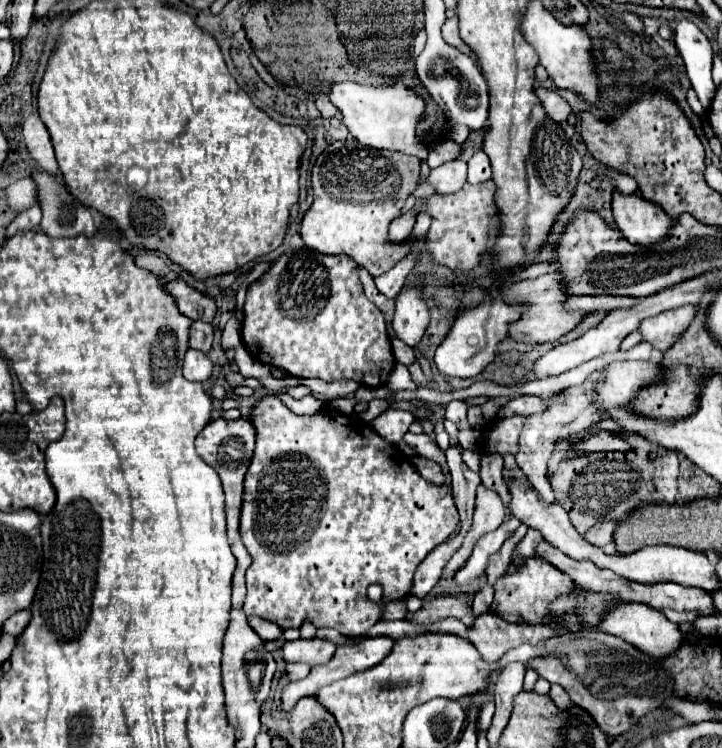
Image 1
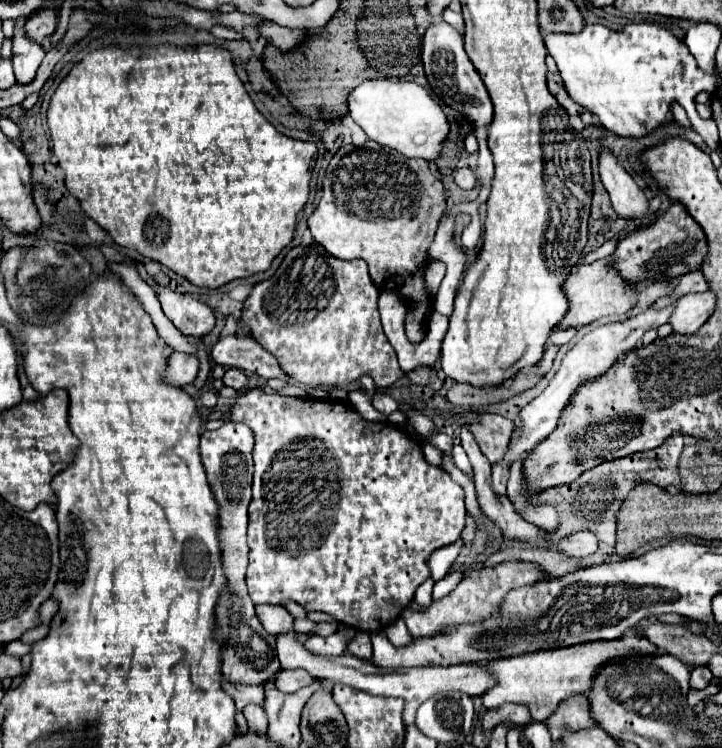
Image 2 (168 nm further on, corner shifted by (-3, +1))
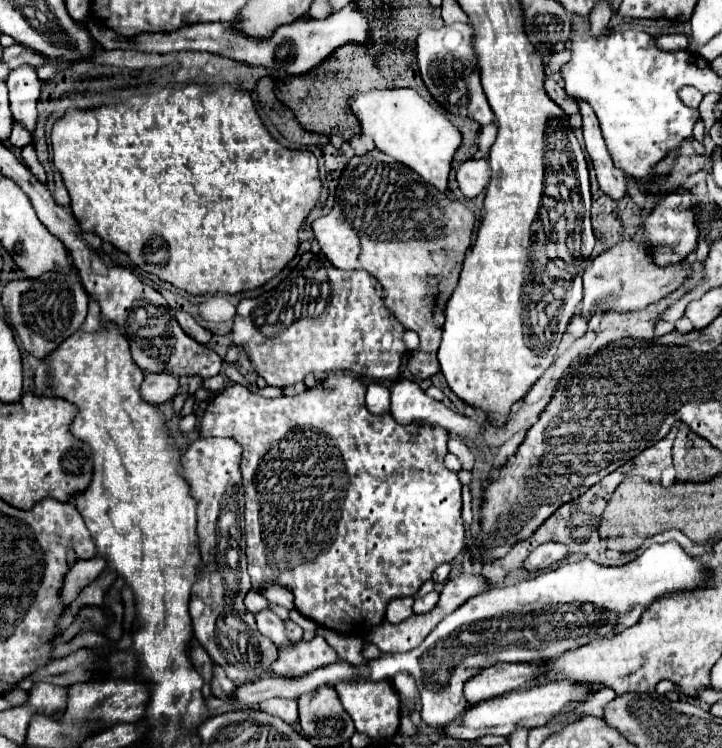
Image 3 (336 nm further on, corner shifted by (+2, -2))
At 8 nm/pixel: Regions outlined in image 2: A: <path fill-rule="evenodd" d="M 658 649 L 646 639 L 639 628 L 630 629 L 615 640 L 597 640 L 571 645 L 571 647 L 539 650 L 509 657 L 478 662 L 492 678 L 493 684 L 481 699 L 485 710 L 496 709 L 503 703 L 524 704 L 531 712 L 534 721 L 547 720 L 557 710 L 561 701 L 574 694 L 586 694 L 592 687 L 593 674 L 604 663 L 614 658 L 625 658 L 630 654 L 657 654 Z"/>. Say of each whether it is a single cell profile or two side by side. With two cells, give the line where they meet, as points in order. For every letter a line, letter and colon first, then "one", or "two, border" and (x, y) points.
A: one

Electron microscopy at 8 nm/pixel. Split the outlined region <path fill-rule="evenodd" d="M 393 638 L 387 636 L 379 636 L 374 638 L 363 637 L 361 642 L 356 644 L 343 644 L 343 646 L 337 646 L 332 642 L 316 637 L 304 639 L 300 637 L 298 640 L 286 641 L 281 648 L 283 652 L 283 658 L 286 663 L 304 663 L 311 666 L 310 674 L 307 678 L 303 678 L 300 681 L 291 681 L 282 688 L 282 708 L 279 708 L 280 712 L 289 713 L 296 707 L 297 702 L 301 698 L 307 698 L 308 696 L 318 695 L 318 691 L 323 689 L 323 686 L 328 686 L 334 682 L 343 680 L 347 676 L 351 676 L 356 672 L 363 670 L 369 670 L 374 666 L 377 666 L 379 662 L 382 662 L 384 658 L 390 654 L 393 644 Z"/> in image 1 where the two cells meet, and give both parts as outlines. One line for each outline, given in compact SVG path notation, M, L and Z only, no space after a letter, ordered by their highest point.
M379 636L377 638L363 637L361 642L356 642L356 644L343 644L343 646L337 646L336 653L334 653L328 663L311 667L310 674L307 678L303 678L303 680L300 681L291 681L285 688L280 690L282 693L282 708L279 708L280 712L289 713L289 711L296 707L297 702L299 702L301 698L307 698L308 696L316 697L318 691L323 689L323 686L328 686L329 684L343 680L356 672L369 670L374 666L377 666L379 662L382 662L384 658L388 657L394 642L393 638L388 638L387 636Z
M316 637L286 641L281 648L286 663L304 663L311 667L328 663L336 653L337 644Z

